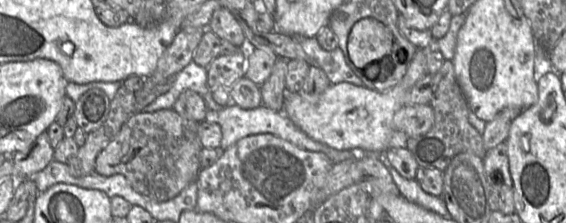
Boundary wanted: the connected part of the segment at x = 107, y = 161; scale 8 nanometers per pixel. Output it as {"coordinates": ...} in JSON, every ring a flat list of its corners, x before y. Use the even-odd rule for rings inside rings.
{"coordinates":[[172,108,135,112,98,154,94,172,102,176,121,174,141,195,156,202,168,201,197,181,203,149,198,125,199,122,179,115]]}

